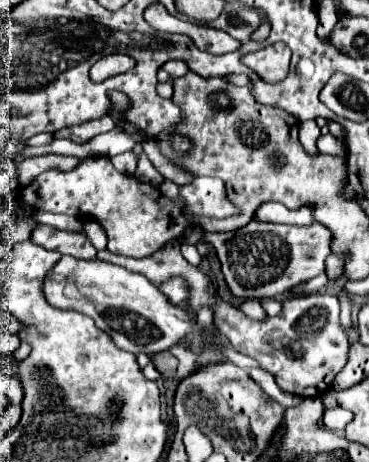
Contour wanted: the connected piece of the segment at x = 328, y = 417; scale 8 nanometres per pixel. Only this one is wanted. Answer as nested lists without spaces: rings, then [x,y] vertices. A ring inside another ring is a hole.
[[[329,408],[323,414],[323,424],[325,424],[325,428],[331,428],[331,430],[345,428],[345,424],[349,420],[351,420],[351,412],[347,412],[343,408]]]

